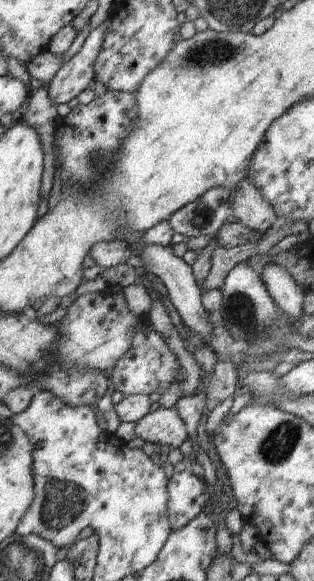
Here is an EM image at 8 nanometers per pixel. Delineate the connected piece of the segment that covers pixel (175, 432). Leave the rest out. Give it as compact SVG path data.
M159 407L135 423L135 435L142 438L145 443L172 449L179 448L187 440L188 429L175 407Z

